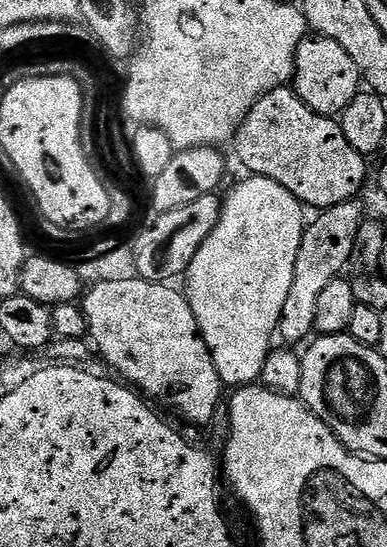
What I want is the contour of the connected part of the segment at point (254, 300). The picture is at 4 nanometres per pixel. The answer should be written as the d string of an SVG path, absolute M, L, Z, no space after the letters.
M249 175L239 182L220 204L218 221L189 263L181 292L193 311L200 337L207 349L219 380L231 389L254 384L271 352L274 324L280 317L293 283L297 247L305 228L301 203L285 187L263 176Z

